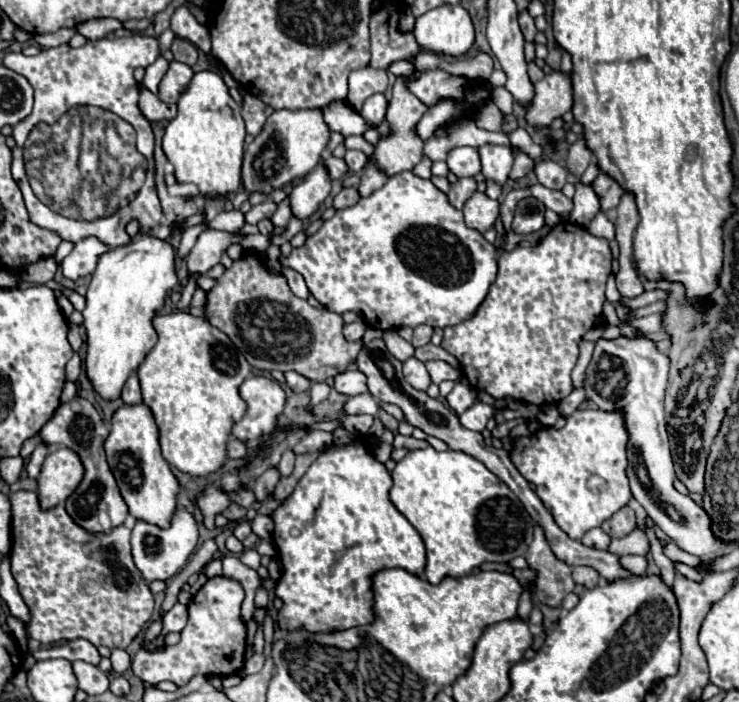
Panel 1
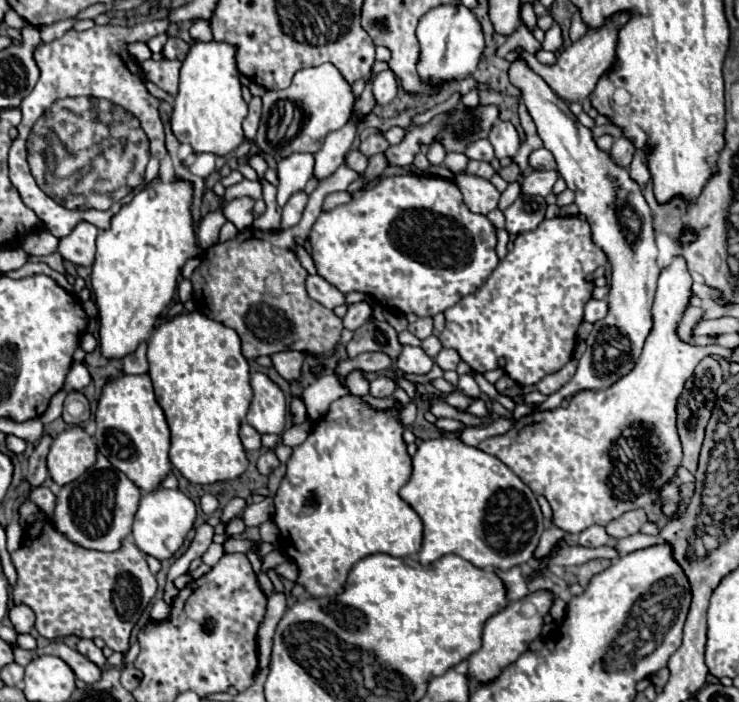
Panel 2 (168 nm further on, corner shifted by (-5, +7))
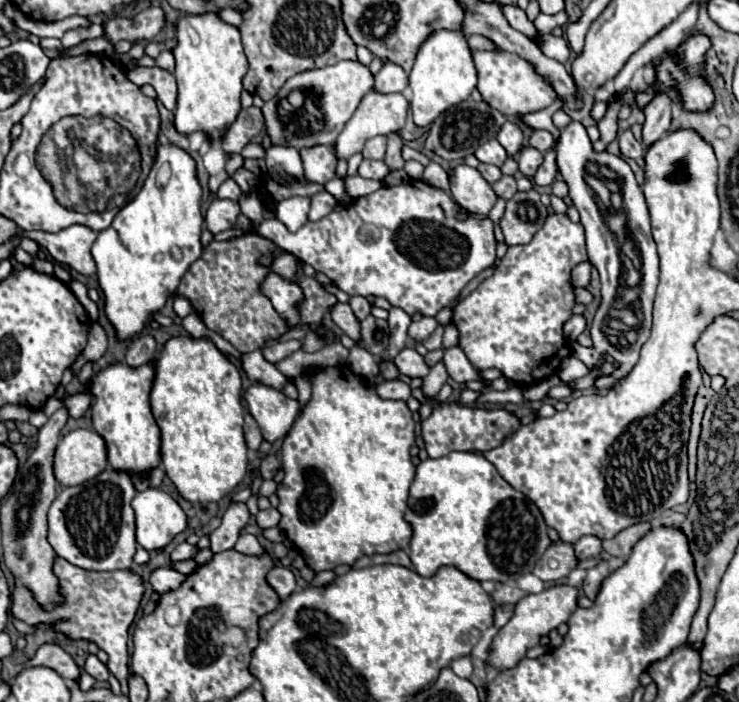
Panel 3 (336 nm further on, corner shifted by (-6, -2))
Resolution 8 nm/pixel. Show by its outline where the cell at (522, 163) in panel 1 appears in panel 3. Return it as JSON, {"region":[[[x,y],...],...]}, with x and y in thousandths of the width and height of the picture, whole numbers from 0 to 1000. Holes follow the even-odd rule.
{"region":[[[682,249],[677,258],[671,258],[668,264],[666,264],[666,269],[671,272],[671,278],[674,281],[679,281],[679,283],[690,283],[701,269],[698,269],[698,255],[696,252],[687,252],[687,249]]]}

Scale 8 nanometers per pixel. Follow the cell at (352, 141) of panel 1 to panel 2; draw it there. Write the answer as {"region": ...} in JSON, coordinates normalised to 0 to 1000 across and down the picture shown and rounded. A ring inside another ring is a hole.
{"region":[[[648,148],[637,157],[632,157],[629,151],[618,151],[613,157],[605,157],[605,160],[597,160],[591,165],[586,165],[578,177],[570,177],[570,179],[562,179],[556,182],[545,202],[537,205],[537,208],[526,208],[526,214],[521,217],[524,219],[524,228],[529,236],[553,236],[562,225],[562,219],[567,217],[567,208],[570,205],[589,205],[594,199],[594,205],[605,214],[605,217],[629,217],[632,205],[643,202],[643,199],[651,199],[651,197],[659,197],[662,185],[667,182],[670,171],[675,168],[675,151],[670,148]]]}

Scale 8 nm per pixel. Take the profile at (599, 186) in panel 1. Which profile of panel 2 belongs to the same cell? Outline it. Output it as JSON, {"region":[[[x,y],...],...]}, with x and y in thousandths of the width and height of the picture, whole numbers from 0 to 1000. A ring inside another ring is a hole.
{"region":[[[846,194],[835,197],[832,205],[829,205],[829,211],[827,211],[829,225],[835,225],[835,231],[840,231],[840,236],[846,236],[846,239],[854,234],[857,217],[859,217],[859,208],[857,208],[857,202],[854,202],[851,197],[846,197]]]}

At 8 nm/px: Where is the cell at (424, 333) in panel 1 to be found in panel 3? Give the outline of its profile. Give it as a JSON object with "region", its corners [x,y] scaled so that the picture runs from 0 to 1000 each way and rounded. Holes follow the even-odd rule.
{"region":[[[571,452],[568,457],[560,457],[560,460],[555,463],[552,477],[555,477],[558,483],[563,483],[563,486],[571,489],[571,486],[576,486],[576,483],[587,474],[590,463],[593,463],[593,457],[590,457],[587,452]]]}

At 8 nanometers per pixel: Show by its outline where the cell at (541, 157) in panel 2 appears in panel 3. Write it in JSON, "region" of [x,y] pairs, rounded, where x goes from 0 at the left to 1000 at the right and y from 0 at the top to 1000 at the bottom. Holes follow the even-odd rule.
{"region":[[[709,209],[709,212],[704,215],[704,226],[701,226],[701,241],[704,241],[704,246],[706,246],[709,252],[720,255],[723,246],[728,244],[728,238],[733,235],[733,226],[736,226],[736,221],[733,221],[731,215],[725,215],[723,209]]]}

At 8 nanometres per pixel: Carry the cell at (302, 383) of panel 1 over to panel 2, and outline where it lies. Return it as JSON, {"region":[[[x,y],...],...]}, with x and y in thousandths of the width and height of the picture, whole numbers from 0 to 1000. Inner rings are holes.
{"region":[[[383,499],[383,501],[372,501],[364,507],[369,524],[386,538],[386,541],[396,541],[405,536],[407,521],[413,516],[413,507],[402,499]]]}

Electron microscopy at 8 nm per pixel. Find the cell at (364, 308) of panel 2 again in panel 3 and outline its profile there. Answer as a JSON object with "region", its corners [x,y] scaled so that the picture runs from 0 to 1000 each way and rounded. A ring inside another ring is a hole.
{"region":[[[476,423],[474,426],[474,437],[476,437],[476,443],[479,443],[484,457],[495,454],[501,449],[501,440],[503,440],[503,434],[493,423]]]}

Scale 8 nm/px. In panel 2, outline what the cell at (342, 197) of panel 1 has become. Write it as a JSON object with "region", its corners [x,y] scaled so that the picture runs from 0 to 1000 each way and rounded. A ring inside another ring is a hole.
{"region":[[[507,219],[507,222],[502,222],[502,225],[499,225],[499,242],[494,242],[494,245],[491,245],[491,251],[502,256],[502,254],[507,254],[507,251],[518,248],[524,236],[526,236],[526,234],[524,234],[521,219]]]}

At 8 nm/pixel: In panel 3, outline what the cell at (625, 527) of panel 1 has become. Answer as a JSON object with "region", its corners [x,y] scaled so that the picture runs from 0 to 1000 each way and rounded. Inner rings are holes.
{"region":[[[861,745],[858,751],[847,751],[847,756],[839,756],[831,768],[820,768],[815,771],[817,785],[823,791],[836,791],[836,793],[850,793],[855,779],[863,774],[863,768],[869,768],[869,762],[874,762],[882,754],[880,745]]]}

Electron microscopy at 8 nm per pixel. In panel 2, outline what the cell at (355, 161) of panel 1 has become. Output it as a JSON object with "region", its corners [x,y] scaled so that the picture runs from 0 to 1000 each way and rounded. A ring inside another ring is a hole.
{"region":[[[505,188],[499,191],[499,197],[494,202],[488,202],[486,214],[494,219],[494,222],[505,222],[505,219],[513,219],[513,217],[521,217],[526,211],[521,194],[516,188]]]}

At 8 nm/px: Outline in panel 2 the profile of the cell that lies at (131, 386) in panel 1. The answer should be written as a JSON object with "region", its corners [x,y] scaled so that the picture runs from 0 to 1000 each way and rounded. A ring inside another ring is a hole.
{"region":[[[191,487],[183,501],[172,504],[166,510],[166,530],[169,533],[194,533],[194,530],[199,530],[199,507],[196,507],[196,499],[199,499],[199,490]]]}

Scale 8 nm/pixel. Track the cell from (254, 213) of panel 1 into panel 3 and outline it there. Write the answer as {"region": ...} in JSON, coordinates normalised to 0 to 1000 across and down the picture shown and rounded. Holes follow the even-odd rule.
{"region":[[[290,283],[279,301],[279,323],[287,332],[298,332],[311,326],[325,306],[325,295],[319,286],[309,283]]]}

